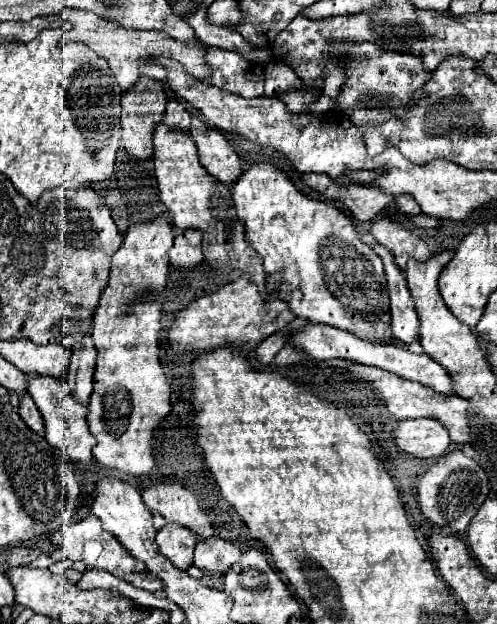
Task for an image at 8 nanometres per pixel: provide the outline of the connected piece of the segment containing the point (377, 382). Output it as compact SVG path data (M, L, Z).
M326 361L326 363L318 363L318 365L328 365L328 367L338 367L338 369L346 369L350 371L356 379L374 383L374 387L380 391L380 397L386 401L388 411L392 417L396 419L414 419L414 417L436 417L444 423L444 427L448 427L450 431L450 439L452 443L470 443L472 441L472 433L470 433L470 417L468 417L468 399L462 397L450 397L450 395L440 395L416 381L408 381L402 379L394 373L388 373L384 369L376 369L376 367L366 367L366 365L358 365L358 363L350 363L350 361Z

